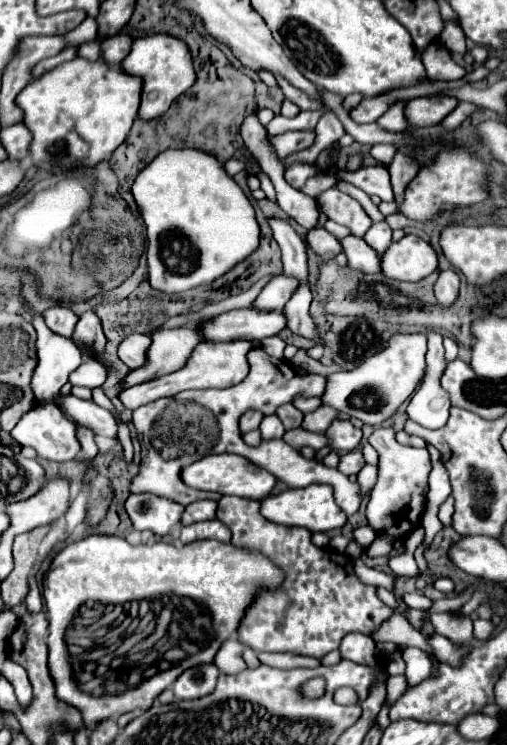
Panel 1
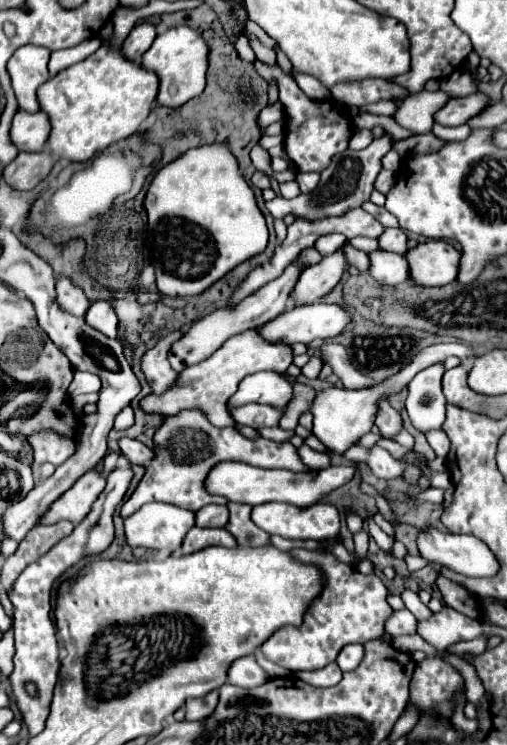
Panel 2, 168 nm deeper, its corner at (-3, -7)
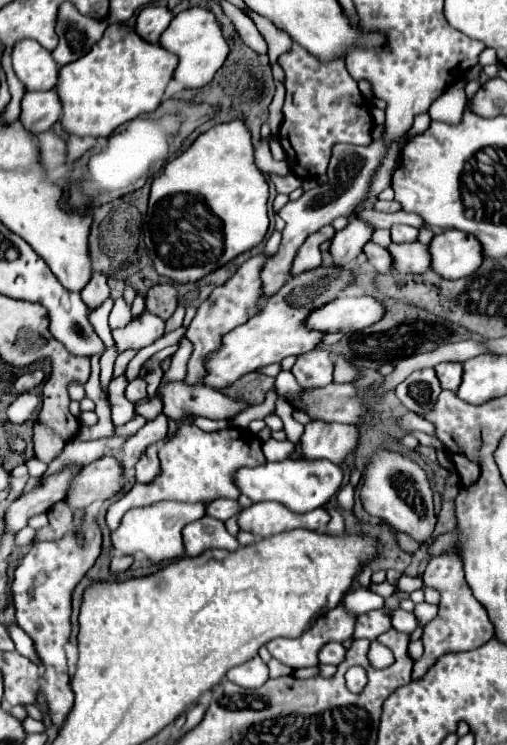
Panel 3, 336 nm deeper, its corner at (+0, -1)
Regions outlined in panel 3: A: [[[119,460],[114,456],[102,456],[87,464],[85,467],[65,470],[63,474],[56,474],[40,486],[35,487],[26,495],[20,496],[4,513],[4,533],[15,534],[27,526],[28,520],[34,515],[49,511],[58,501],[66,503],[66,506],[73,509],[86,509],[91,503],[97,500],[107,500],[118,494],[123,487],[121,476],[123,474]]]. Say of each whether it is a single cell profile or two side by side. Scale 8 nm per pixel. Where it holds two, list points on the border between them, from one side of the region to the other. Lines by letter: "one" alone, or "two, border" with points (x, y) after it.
A: two, border (79, 469), (69, 478), (65, 493), (62, 496), (63, 501)

